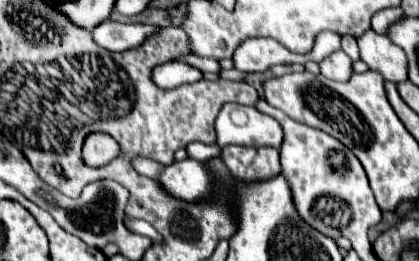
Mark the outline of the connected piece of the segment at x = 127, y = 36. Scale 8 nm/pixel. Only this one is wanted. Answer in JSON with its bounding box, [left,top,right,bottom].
[92,20,156,52]

